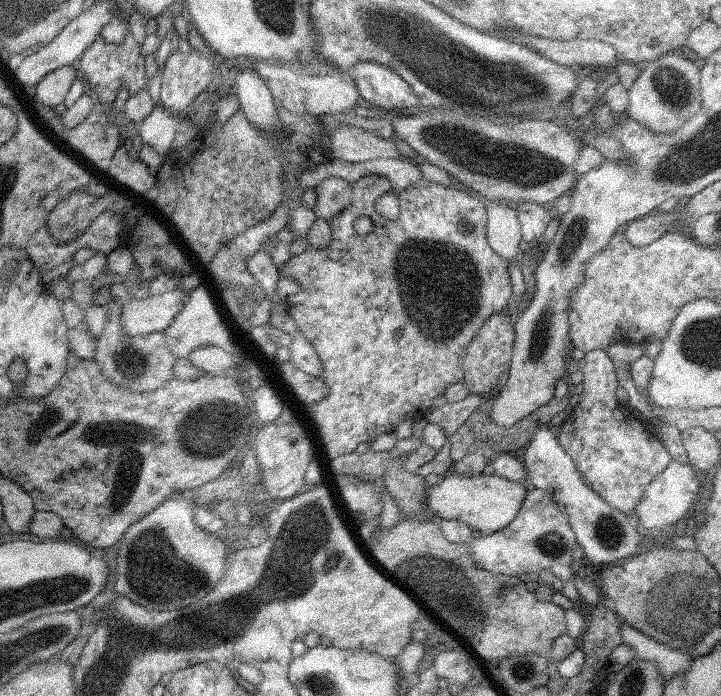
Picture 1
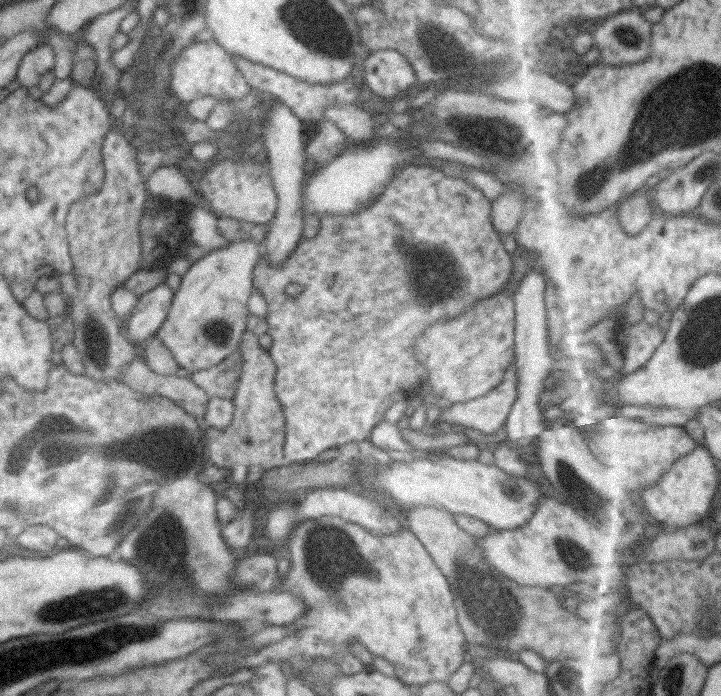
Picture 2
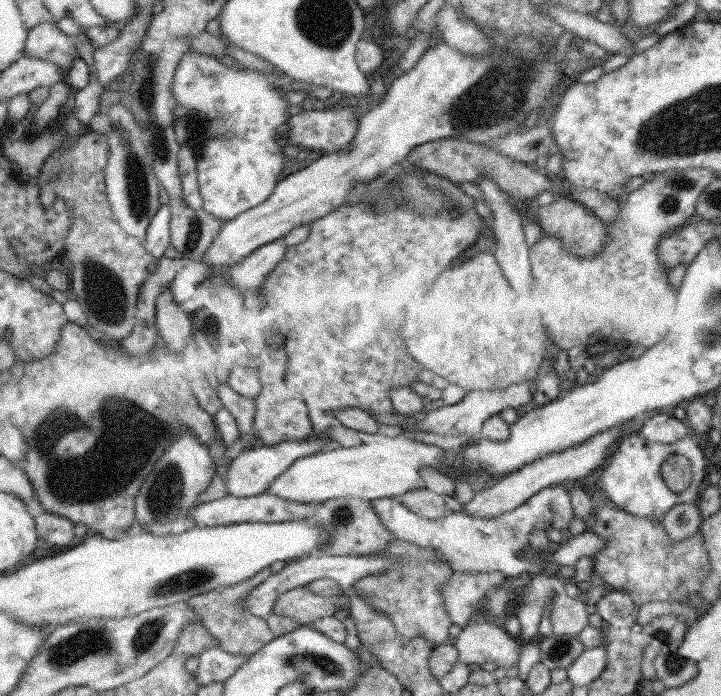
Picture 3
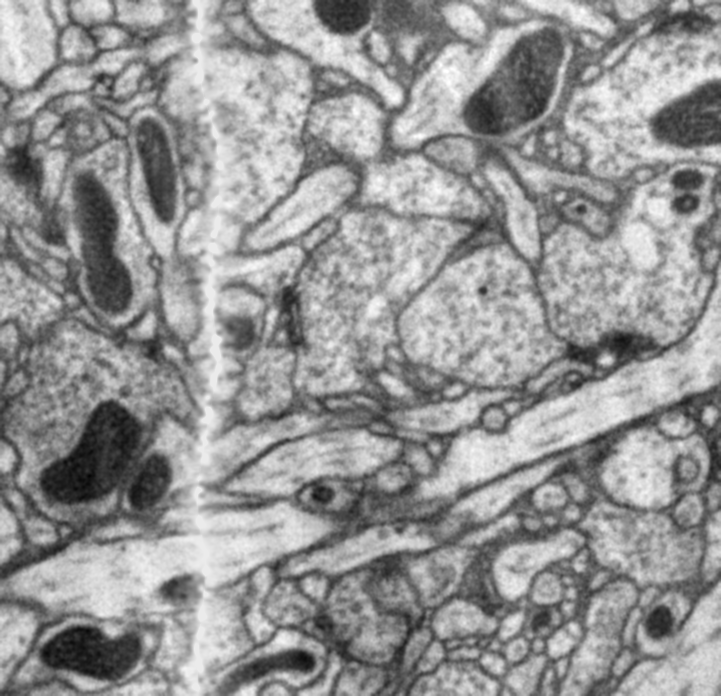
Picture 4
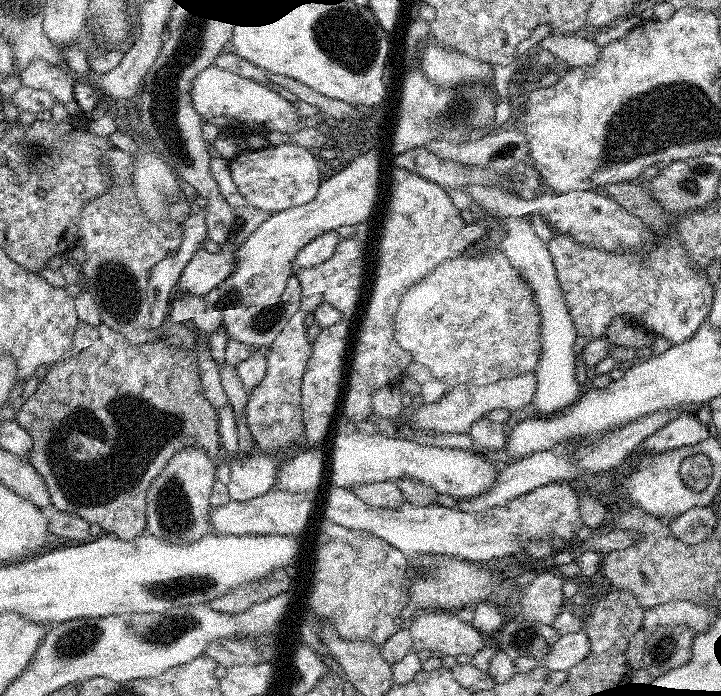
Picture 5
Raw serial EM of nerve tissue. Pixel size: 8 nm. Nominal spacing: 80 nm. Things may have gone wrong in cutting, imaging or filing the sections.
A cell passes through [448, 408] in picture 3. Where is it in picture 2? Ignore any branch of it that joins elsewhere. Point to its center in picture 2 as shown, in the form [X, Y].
[491, 413]

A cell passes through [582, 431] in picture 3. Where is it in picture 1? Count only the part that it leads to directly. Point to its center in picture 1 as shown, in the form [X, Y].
[702, 366]

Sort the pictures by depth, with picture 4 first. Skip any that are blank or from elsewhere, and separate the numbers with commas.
4, 3, 5, 2, 1

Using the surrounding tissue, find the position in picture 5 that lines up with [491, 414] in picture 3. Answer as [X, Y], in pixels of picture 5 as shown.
[481, 411]

